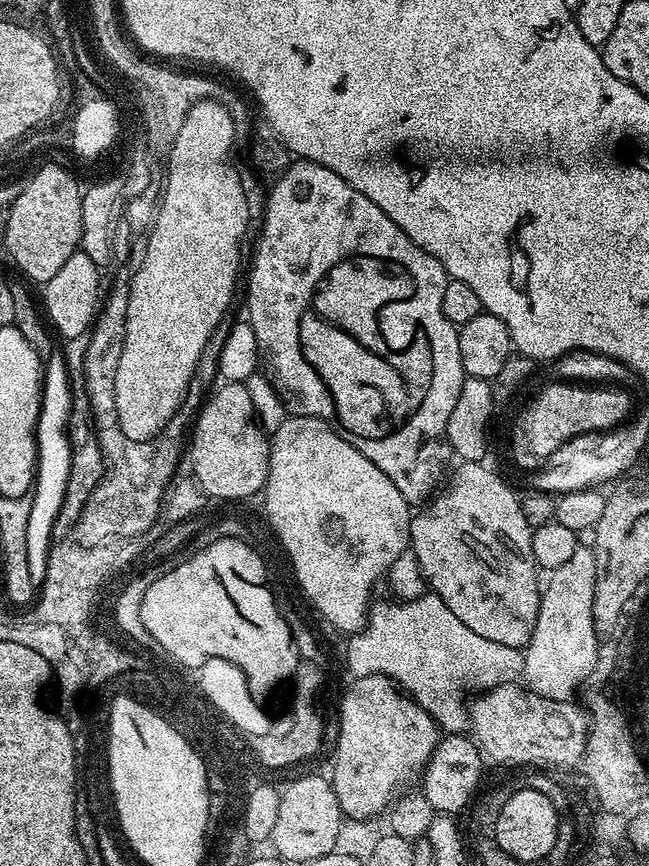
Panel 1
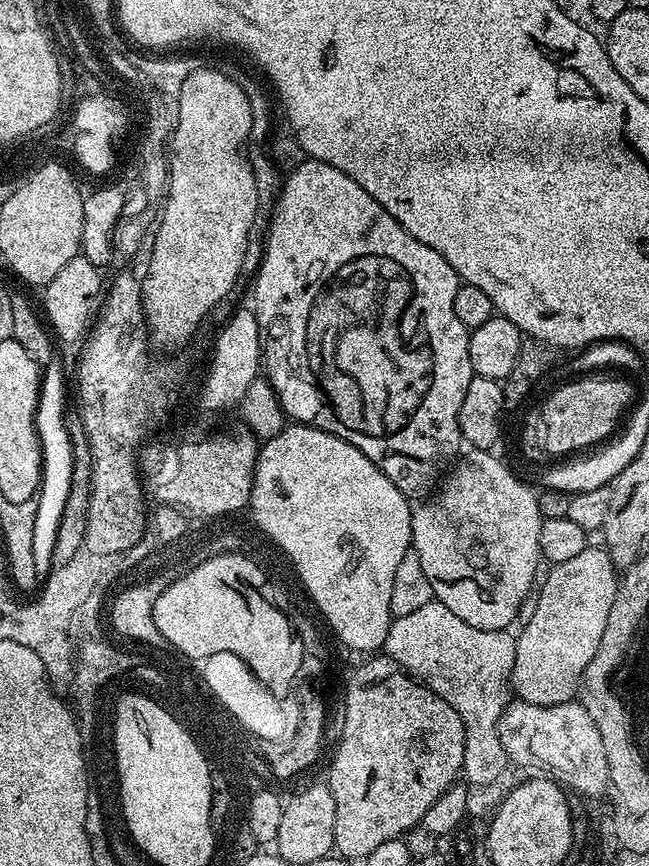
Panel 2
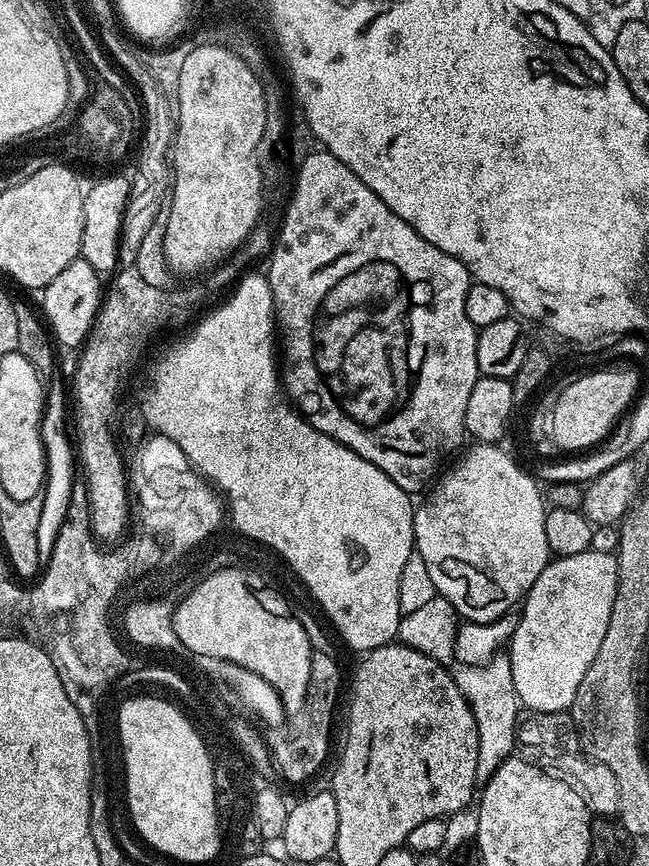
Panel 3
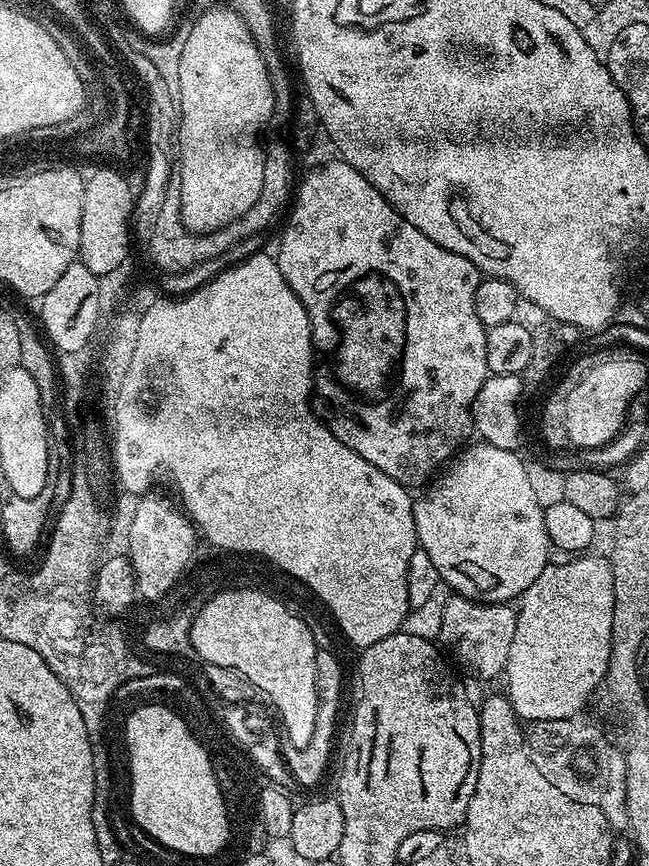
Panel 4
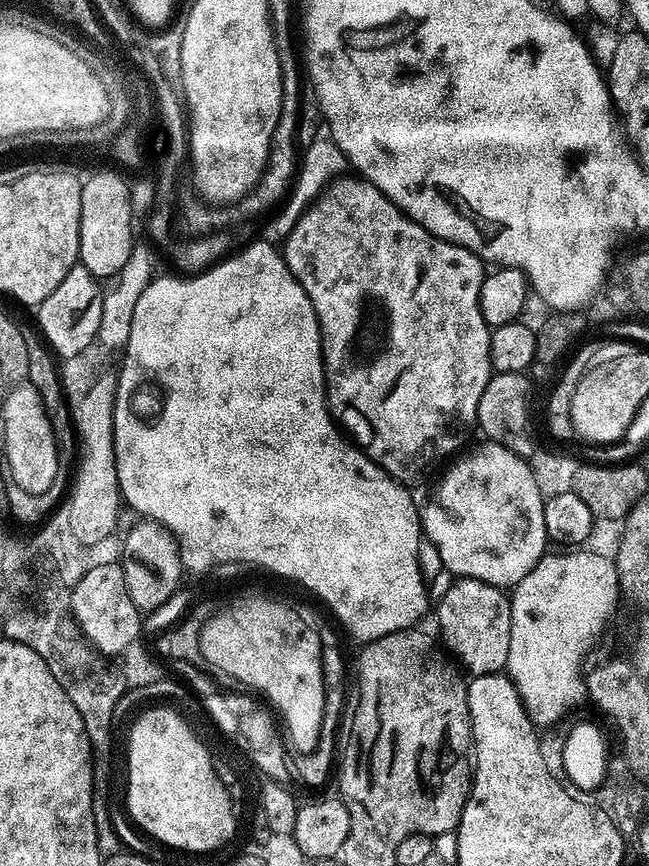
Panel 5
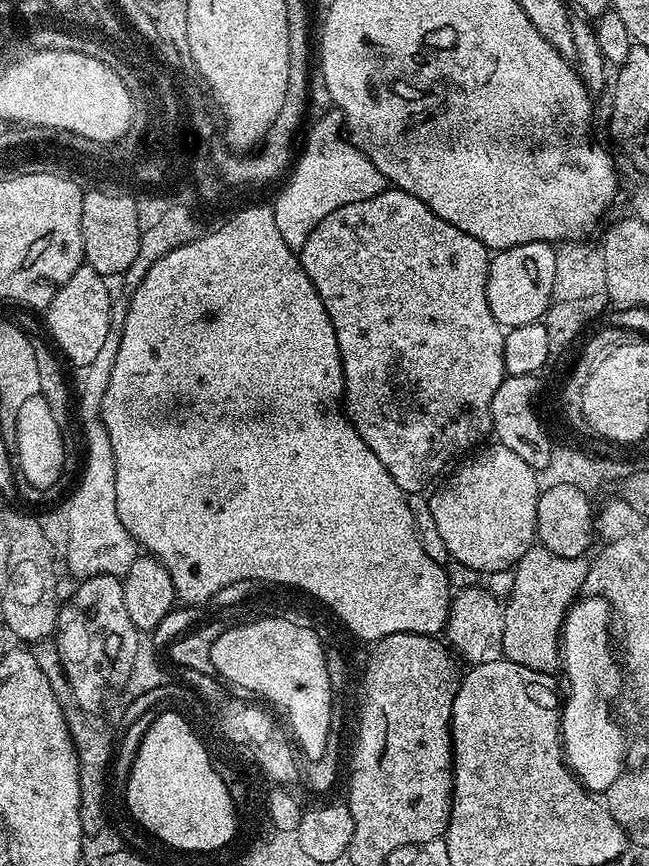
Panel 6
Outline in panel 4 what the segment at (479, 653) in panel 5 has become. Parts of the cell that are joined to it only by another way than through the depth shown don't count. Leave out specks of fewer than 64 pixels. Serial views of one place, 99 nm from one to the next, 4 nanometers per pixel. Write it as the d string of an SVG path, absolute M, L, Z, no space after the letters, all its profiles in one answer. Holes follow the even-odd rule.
M452 594L442 614L442 630L438 638L441 645L450 654L452 652L464 667L482 678L494 678L499 677L508 664L516 625L515 607L509 603L484 604Z

